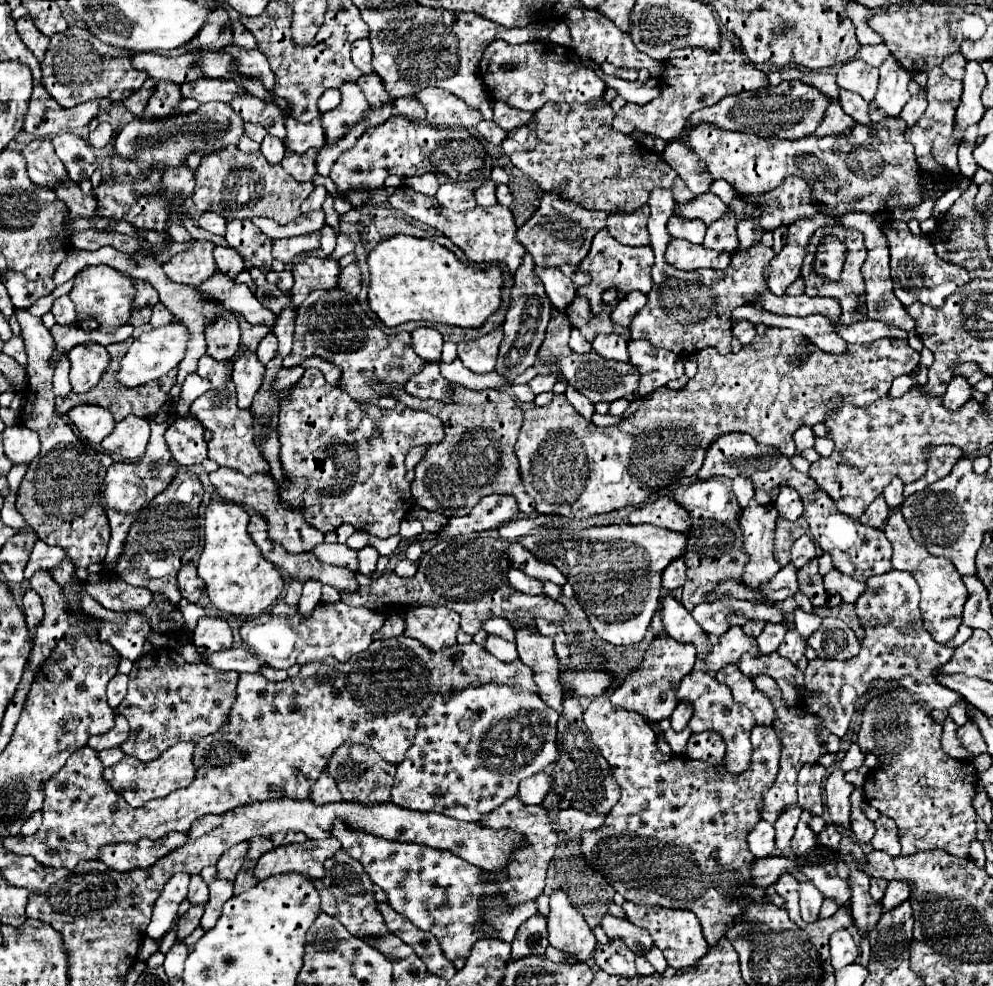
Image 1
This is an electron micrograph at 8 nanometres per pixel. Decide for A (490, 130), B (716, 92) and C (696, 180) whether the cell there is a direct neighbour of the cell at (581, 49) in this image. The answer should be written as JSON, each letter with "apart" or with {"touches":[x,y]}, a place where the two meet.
{"A":"apart","B":{"touches":[663,70]},"C":"apart"}

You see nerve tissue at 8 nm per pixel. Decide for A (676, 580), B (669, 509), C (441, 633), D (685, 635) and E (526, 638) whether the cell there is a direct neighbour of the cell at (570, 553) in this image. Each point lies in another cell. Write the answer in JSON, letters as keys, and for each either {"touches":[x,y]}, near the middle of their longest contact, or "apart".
{"A":{"touches":[665,568]},"B":{"touches":[658,526]},"C":"apart","D":{"touches":[659,601]},"E":"apart"}

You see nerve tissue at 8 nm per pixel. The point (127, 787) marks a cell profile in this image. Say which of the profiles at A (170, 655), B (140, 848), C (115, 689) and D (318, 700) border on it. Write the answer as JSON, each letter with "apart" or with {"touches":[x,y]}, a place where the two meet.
{"A":{"touches":[160,753]},"B":"apart","C":"apart","D":{"touches":[153,798]}}

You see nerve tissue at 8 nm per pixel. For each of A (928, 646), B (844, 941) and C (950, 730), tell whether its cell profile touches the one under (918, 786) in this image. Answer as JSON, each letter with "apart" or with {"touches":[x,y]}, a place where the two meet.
{"A":{"touches":[915,700]},"B":"apart","C":{"touches":[944,751]}}

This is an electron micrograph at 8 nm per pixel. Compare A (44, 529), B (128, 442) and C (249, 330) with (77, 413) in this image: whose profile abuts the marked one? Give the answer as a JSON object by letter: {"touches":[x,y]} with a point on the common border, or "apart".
{"A":{"touches":[74,429]},"B":{"touches":[107,434]},"C":"apart"}

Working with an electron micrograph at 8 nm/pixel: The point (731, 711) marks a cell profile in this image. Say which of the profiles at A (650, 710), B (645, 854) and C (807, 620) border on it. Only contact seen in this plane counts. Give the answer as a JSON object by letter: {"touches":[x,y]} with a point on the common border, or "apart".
{"A":{"touches":[678,685]},"B":{"touches":[750,759]},"C":"apart"}

